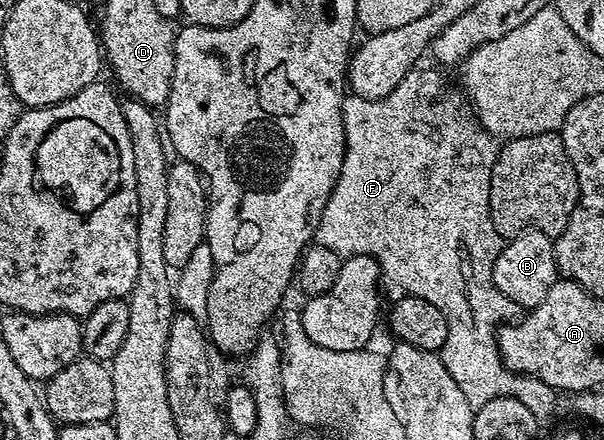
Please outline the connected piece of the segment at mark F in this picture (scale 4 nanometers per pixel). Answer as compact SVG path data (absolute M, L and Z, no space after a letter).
M414 70L387 94L378 100L368 100L359 98L352 94L346 95L345 103L341 106L341 112L345 116L345 157L343 166L339 170L339 178L331 190L331 198L327 198L327 206L323 210L323 218L319 222L315 233L316 243L327 246L327 250L335 250L343 258L350 256L374 256L377 263L381 265L381 271L386 277L389 276L402 289L402 293L423 298L423 302L431 302L431 306L436 306L439 314L447 318L447 339L438 356L451 374L455 382L459 385L459 390L467 400L467 404L474 411L482 408L487 402L499 397L514 397L517 401L523 402L531 414L535 414L538 421L545 421L551 417L557 408L556 389L553 389L541 379L527 376L525 373L511 371L505 364L500 350L498 350L497 334L499 327L510 323L518 317L520 308L511 302L502 291L493 284L494 259L497 257L498 249L492 247L494 237L492 234L493 223L489 217L490 194L491 194L491 170L495 166L495 158L499 151L498 141L488 132L485 127L477 121L477 113L464 91L460 87L448 84L441 76L432 76L429 72Z

